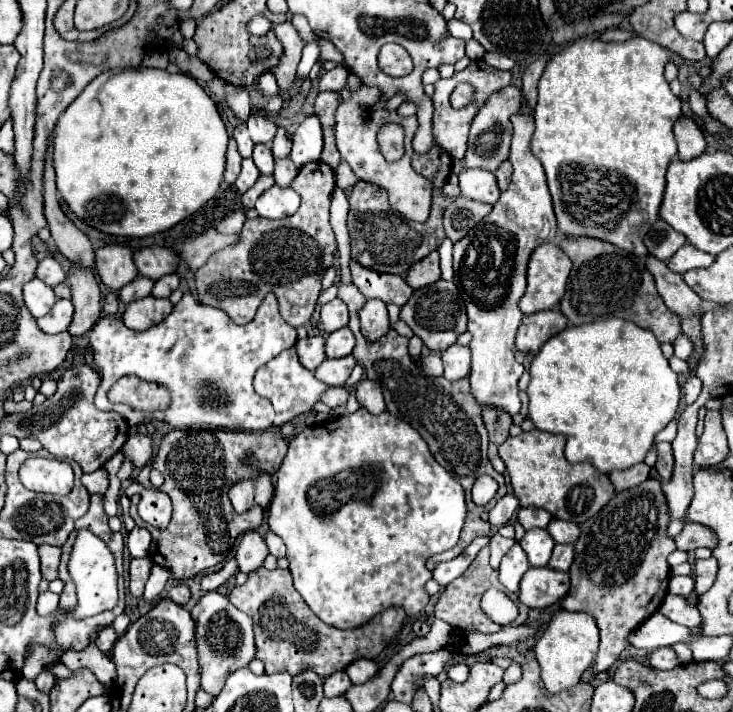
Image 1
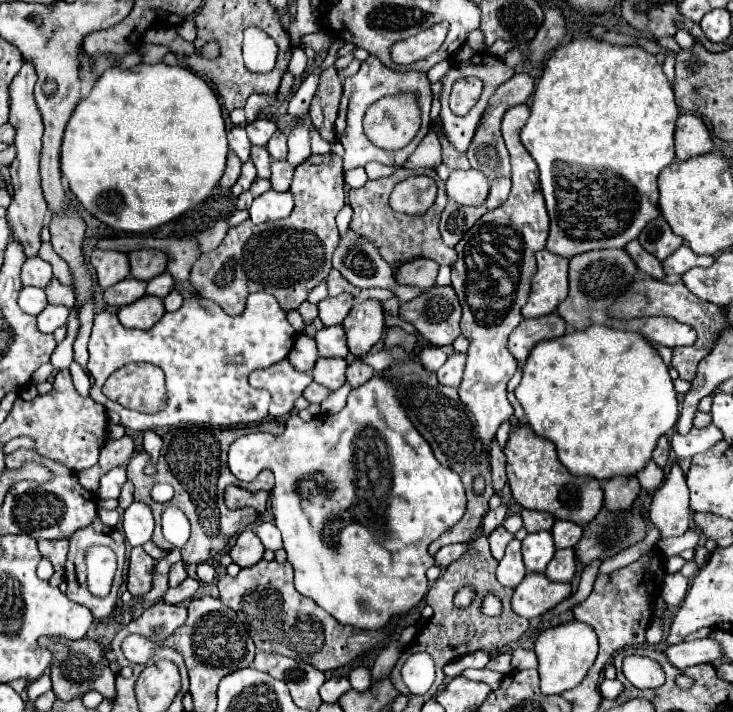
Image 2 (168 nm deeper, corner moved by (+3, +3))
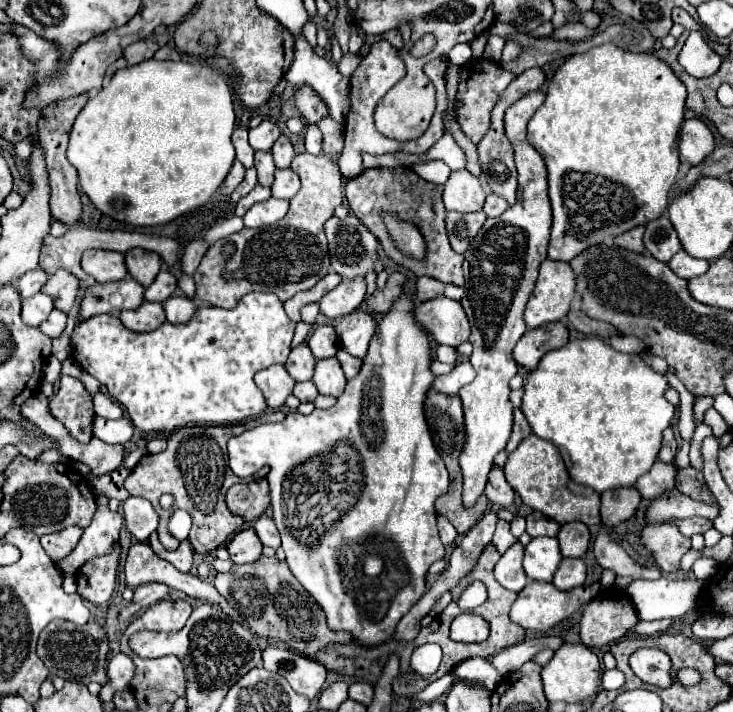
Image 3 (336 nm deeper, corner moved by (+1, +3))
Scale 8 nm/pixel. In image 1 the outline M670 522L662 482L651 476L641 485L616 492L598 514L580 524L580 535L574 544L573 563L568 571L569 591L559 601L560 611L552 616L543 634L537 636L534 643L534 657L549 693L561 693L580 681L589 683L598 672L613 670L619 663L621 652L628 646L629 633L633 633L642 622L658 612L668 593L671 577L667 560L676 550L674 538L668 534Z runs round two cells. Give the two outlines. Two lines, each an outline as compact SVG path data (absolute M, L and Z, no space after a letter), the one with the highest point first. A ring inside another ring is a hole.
M651 476L641 485L616 492L598 514L580 524L580 535L574 544L573 563L568 571L570 588L559 603L563 610L583 612L593 616L600 631L600 646L594 664L585 669L581 681L589 683L594 680L598 672L613 670L619 663L621 652L628 646L629 633L633 633L642 622L650 618L654 612L658 612L668 593L671 577L667 560L676 550L674 538L668 534L670 522L670 511L666 505L662 482Z
M560 609L544 628L543 634L537 636L534 643L534 657L540 667L540 676L545 689L551 694L576 686L585 669L594 664L600 646L600 631L593 616L583 612L569 612Z

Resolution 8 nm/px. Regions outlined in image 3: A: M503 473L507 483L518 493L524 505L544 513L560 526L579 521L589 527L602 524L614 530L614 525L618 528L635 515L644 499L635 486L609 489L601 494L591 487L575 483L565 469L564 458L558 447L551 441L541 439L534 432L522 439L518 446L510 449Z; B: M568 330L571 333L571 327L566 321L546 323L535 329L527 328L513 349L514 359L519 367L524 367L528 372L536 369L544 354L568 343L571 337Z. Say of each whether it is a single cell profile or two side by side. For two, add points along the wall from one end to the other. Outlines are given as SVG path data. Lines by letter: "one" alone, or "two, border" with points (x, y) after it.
A: two, border (601, 494), (599, 509), (601, 523)
B: one

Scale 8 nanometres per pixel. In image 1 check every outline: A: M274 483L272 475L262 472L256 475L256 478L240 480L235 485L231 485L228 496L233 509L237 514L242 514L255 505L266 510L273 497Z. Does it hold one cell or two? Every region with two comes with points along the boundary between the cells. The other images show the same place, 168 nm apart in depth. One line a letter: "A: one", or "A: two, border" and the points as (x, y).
A: one

